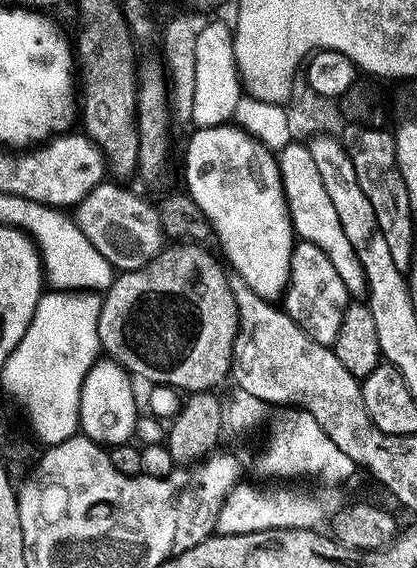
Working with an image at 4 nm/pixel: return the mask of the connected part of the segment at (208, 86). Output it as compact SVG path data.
M209 21L198 38L197 91L192 126L205 130L233 121L242 99L242 83L234 56L234 30L224 22Z

